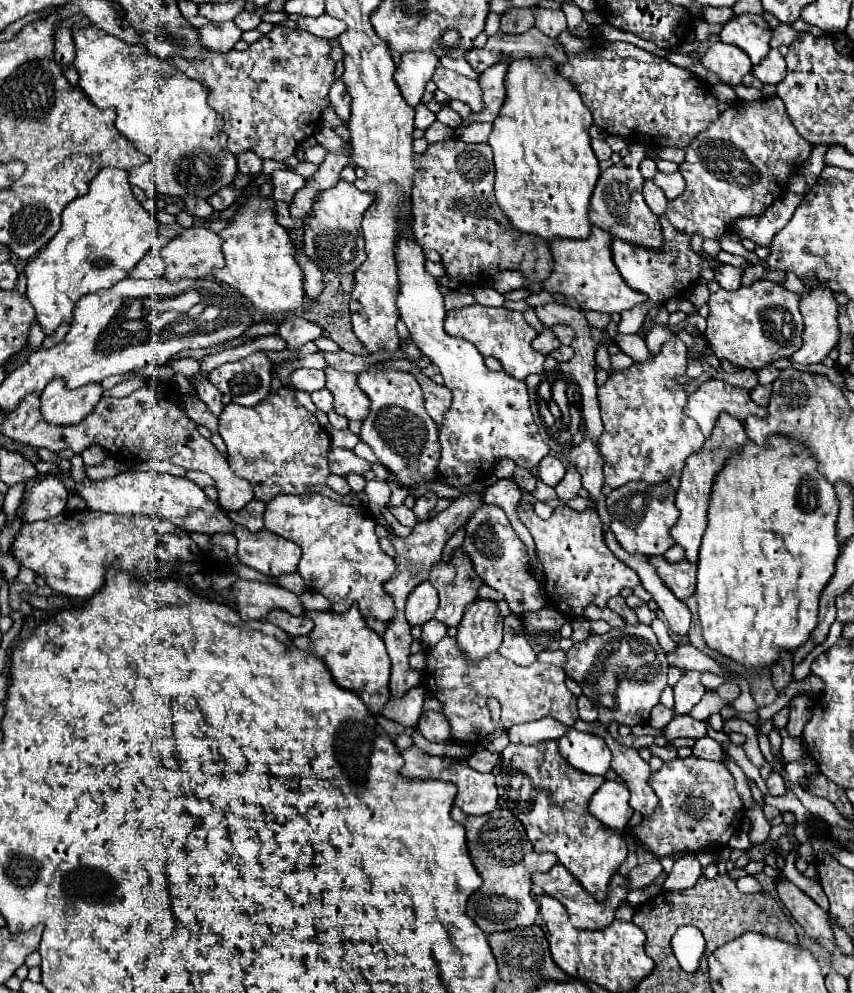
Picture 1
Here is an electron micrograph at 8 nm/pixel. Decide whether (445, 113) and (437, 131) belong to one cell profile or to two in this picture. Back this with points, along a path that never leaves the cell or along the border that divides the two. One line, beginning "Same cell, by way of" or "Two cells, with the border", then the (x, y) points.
Two cells, with the border (436, 120), (440, 121), (441, 123), (444, 123), (445, 125), (448, 125), (449, 127), (452, 127), (456, 132)

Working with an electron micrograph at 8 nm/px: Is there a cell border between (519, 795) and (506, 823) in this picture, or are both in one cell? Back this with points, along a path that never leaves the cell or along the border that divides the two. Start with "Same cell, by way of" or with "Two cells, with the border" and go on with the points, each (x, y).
Two cells, with the border (499, 807), (510, 811), (519, 819), (523, 827), (525, 827), (529, 841), (533, 844), (533, 849), (537, 853), (554, 853), (558, 862)

